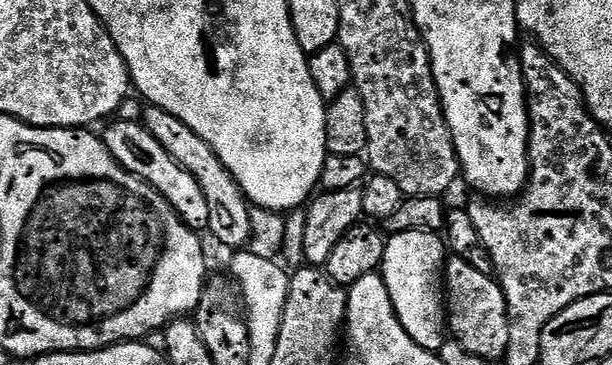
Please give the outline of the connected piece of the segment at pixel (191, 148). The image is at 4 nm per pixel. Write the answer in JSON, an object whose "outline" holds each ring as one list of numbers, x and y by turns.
{"outline":[[148,105,146,111,148,111,146,124,150,135,154,135,154,139,158,139,162,147,166,147,166,151,175,161,198,179,206,195,206,203,210,203,210,223,207,232,213,233,228,251,243,250,251,239,251,211,250,202,240,190,240,184,232,178,232,173,224,166,222,159,218,159,210,143,206,143,206,139,202,139,198,131,186,127,186,123,178,119,178,115,170,115,170,111,157,105]]}

